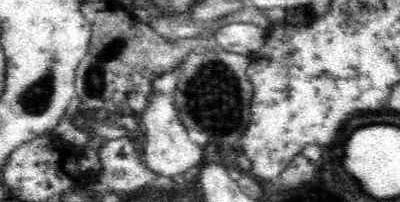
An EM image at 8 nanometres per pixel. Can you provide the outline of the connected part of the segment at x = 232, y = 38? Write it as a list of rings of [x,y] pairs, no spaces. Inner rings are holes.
[[[230,23],[216,29],[217,46],[225,51],[245,56],[260,50],[266,42],[269,29],[251,23]]]

